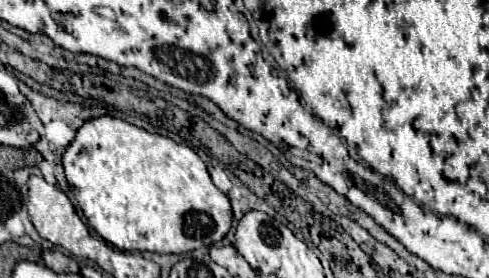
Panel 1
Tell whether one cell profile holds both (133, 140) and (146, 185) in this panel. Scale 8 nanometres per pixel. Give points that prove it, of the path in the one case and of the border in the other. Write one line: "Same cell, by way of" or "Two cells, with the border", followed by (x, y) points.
Same cell, by way of (132, 168)

